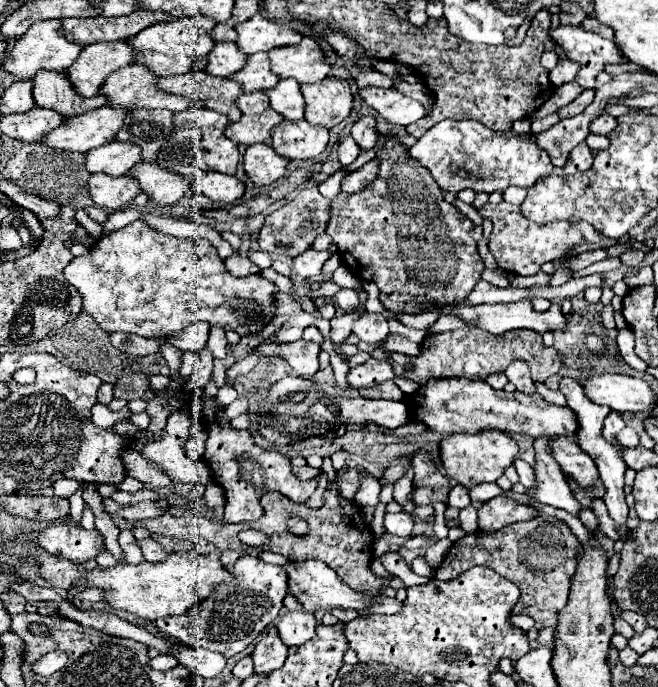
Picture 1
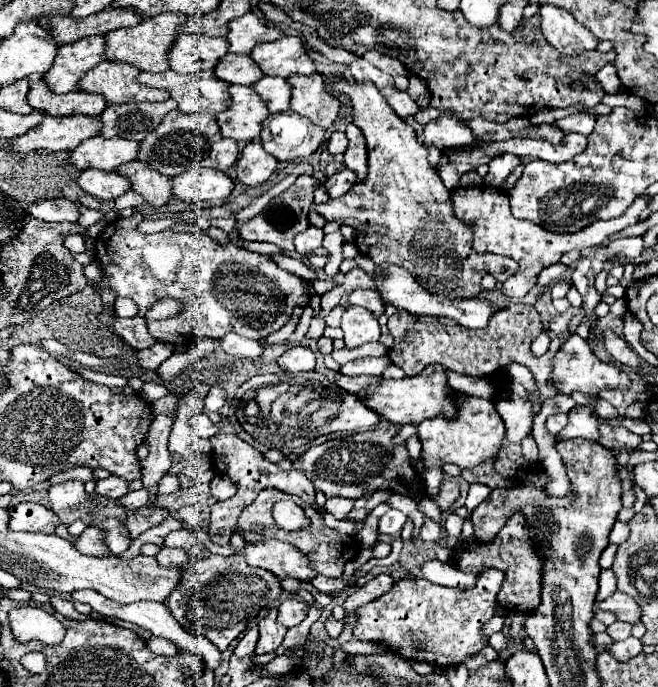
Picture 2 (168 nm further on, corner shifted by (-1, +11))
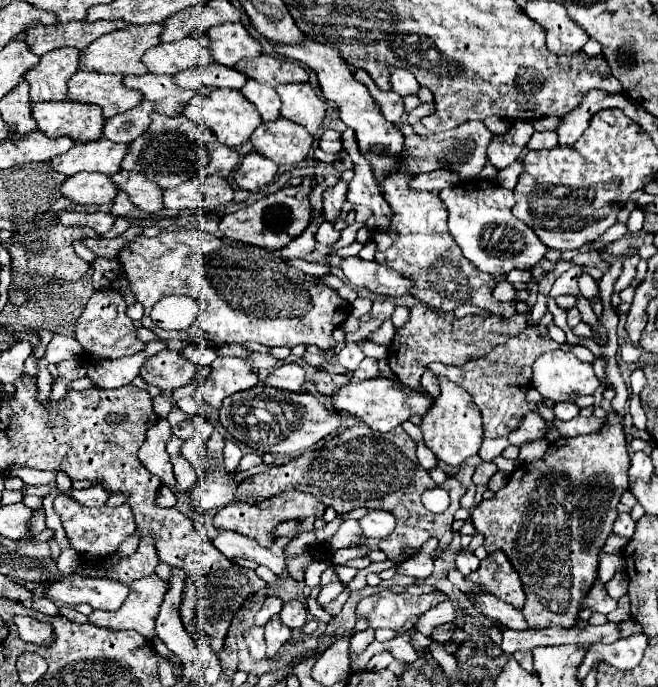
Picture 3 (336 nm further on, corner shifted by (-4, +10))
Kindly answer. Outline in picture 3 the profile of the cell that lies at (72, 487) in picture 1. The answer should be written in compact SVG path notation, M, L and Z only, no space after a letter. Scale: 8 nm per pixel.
M58 494L54 500L54 510L62 518L62 526L66 530L66 536L72 544L72 548L82 554L86 560L102 560L110 554L114 554L120 544L136 532L134 514L130 510L130 504L122 506L100 506L100 508L88 508L70 498L68 494Z

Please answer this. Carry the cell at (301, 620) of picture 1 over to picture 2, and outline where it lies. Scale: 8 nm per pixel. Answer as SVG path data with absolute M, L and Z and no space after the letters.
M285 599L279 605L277 621L281 621L285 627L295 627L295 625L299 625L305 619L307 609L309 609L309 605L303 603L301 599Z

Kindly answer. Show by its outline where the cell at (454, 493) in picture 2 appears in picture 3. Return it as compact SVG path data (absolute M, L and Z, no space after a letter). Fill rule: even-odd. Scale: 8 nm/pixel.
M358 424L352 430L334 436L330 442L326 442L320 450L304 452L290 460L284 466L276 466L268 472L256 474L250 480L230 486L228 482L204 482L202 486L192 486L188 490L186 498L188 502L198 510L220 510L220 506L226 506L234 498L244 498L246 502L262 502L264 498L282 494L288 488L310 492L312 496L320 498L326 506L332 506L338 514L346 514L354 508L376 508L386 510L396 516L396 534L390 534L380 542L380 550L386 552L386 556L392 562L400 560L400 554L406 546L420 550L420 546L430 538L436 536L440 540L438 552L446 548L446 544L452 540L452 522L454 512L460 508L460 498L464 496L466 488L456 478L446 478L444 484L436 484L426 470L418 466L416 460L416 442L404 432L402 426L390 430L390 432L378 432L368 428L366 424ZM428 488L444 488L452 496L450 508L446 512L432 514L422 506L422 492Z

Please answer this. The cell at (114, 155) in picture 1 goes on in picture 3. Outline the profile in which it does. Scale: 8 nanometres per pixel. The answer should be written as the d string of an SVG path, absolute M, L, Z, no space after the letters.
M102 136L92 142L76 142L66 154L52 158L52 166L66 176L74 176L78 172L102 172L112 176L120 170L126 150L126 144L116 144Z

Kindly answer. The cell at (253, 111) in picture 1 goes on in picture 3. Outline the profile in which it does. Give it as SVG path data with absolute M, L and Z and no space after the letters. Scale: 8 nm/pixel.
M228 88L212 90L206 98L194 96L192 102L186 106L184 116L198 122L198 124L208 126L222 144L228 144L234 148L248 142L252 132L262 124L262 118L260 118L260 112L256 112L256 106L252 106L252 102L248 102L240 94L240 90L228 90Z

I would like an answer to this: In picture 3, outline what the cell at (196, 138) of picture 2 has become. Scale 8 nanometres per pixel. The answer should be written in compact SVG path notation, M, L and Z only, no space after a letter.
M154 112L148 132L144 132L128 146L128 154L122 164L122 170L140 172L148 180L168 190L186 182L188 178L202 176L202 174L216 174L228 178L236 170L238 162L240 156L236 148L222 146L218 138L212 134L212 130L208 130L206 126L200 126L186 116L168 118L164 114Z

